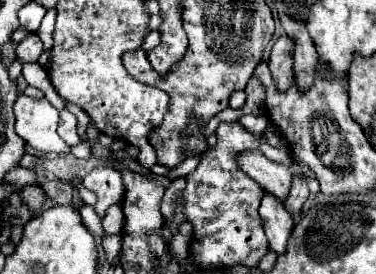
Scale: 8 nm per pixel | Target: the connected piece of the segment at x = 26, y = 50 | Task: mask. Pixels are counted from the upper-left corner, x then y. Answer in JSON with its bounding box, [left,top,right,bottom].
[16,33,42,63]

